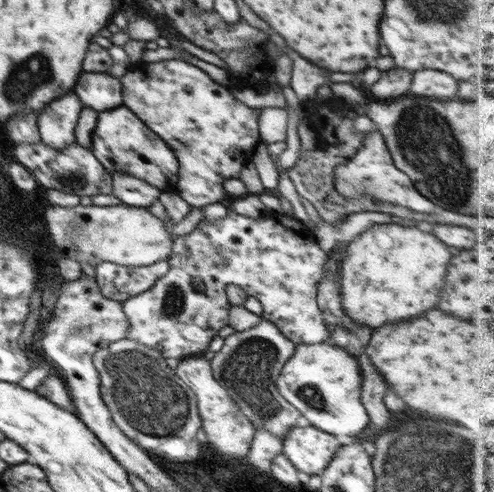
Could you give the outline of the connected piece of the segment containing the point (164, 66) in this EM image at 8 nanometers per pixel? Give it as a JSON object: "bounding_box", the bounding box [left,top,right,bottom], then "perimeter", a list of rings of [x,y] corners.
{"bounding_box":[121,58,261,207],"perimeter":[[[174,58],[153,63],[141,61],[134,67],[129,68],[125,76],[121,79],[121,85],[122,104],[136,114],[136,116],[142,120],[150,130],[153,130],[160,138],[162,138],[162,140],[174,151],[176,158],[178,158],[179,179],[175,193],[180,195],[192,207],[205,207],[206,205],[220,203],[220,200],[222,200],[227,193],[223,187],[224,181],[230,178],[239,178],[242,167],[253,158],[255,148],[261,141],[261,135],[259,134],[259,118],[257,117],[255,109],[246,106],[246,104],[236,99],[232,93],[232,87],[214,82],[214,80],[200,70],[200,68],[197,68],[194,64],[188,63],[186,60],[182,59]]]}

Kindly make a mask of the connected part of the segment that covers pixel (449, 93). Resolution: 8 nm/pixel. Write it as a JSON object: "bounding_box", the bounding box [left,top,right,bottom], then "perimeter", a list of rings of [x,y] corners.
{"bounding_box":[409,70,458,99],"perimeter":[[[420,70],[414,72],[409,94],[412,92],[418,96],[453,99],[458,92],[458,86],[458,80],[450,74],[444,74],[440,70]]]}

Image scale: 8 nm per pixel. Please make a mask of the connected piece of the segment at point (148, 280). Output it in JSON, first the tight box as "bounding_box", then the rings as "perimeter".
{"bounding_box":[94,260,169,302],"perimeter":[[[167,260],[154,262],[150,266],[122,266],[113,262],[101,262],[95,265],[94,279],[104,296],[123,302],[131,296],[148,291],[169,268]]]}

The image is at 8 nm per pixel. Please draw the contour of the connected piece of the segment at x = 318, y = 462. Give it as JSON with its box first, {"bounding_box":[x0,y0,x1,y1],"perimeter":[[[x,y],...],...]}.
{"bounding_box":[282,423,340,474],"perimeter":[[[300,423],[282,439],[282,448],[296,470],[321,474],[340,449],[340,440],[314,426]]]}

